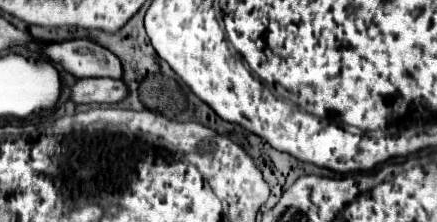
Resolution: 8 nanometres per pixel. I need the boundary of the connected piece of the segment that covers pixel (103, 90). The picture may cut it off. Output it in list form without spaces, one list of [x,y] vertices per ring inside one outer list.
[[[79,79],[71,99],[75,103],[119,103],[127,97],[127,85],[121,79]]]

